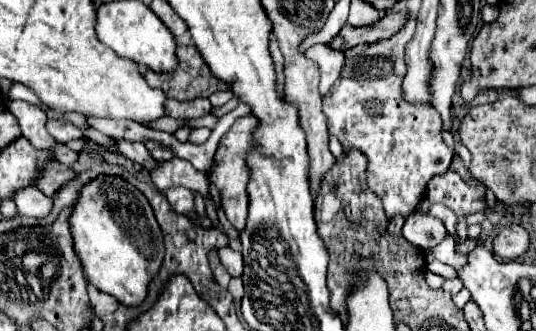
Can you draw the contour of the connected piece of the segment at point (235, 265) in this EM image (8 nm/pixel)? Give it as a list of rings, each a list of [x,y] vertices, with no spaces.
[[[227,246],[227,248],[221,248],[221,250],[219,250],[219,260],[221,260],[221,264],[227,268],[227,272],[229,272],[231,276],[241,276],[241,272],[243,272],[241,252],[231,250],[229,246]]]

